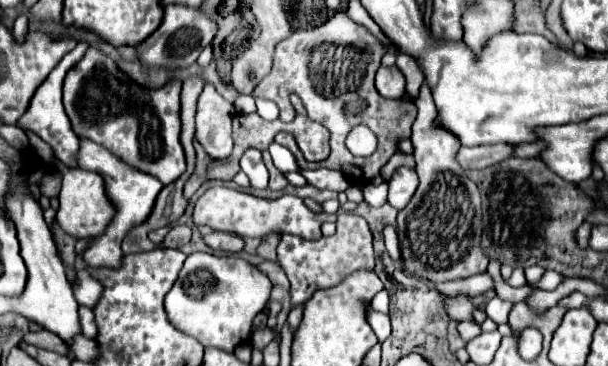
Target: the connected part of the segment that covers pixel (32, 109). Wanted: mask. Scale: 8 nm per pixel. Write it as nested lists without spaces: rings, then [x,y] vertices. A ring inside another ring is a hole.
[[[82,41],[82,43],[78,43],[78,45],[74,47],[74,51],[66,53],[66,55],[62,57],[62,61],[52,69],[52,73],[46,77],[46,81],[36,89],[36,93],[34,93],[34,97],[32,97],[26,113],[24,113],[24,115],[18,119],[18,123],[16,123],[22,131],[32,131],[32,133],[36,133],[40,139],[44,139],[44,141],[52,147],[54,157],[56,157],[60,163],[64,163],[66,167],[78,167],[76,153],[78,153],[78,147],[80,147],[80,139],[78,139],[76,133],[72,131],[70,121],[68,121],[68,117],[66,117],[66,113],[64,113],[64,105],[62,105],[62,83],[64,83],[66,73],[74,67],[74,63],[78,63],[78,61],[84,57],[86,49],[88,49],[88,43]]]

